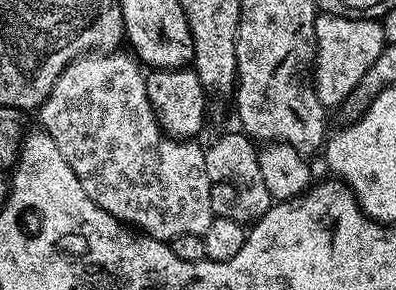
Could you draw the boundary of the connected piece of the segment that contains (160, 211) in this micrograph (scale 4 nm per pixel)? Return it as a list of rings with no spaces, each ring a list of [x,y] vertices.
[[[95,51],[84,53],[74,61],[70,61],[64,67],[64,71],[56,79],[48,99],[37,110],[36,116],[42,120],[41,128],[45,136],[51,137],[56,143],[58,153],[64,155],[68,167],[72,167],[74,177],[80,179],[82,191],[98,204],[100,209],[111,213],[118,221],[123,222],[135,230],[146,234],[147,238],[169,243],[176,235],[202,235],[208,231],[208,227],[214,222],[212,211],[212,199],[210,198],[210,184],[204,167],[206,158],[205,148],[194,139],[179,139],[168,136],[158,124],[158,117],[154,114],[152,103],[146,94],[146,78],[144,69],[133,56],[125,57],[122,51]]]

